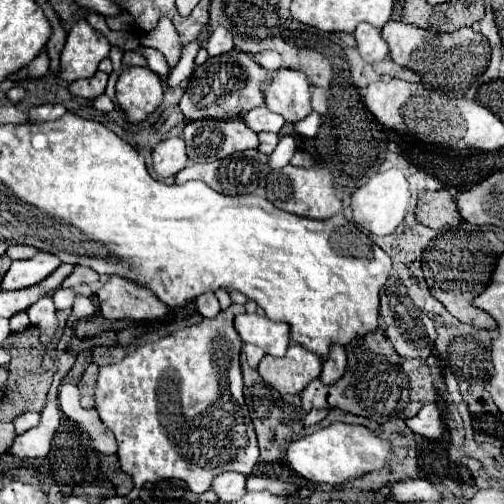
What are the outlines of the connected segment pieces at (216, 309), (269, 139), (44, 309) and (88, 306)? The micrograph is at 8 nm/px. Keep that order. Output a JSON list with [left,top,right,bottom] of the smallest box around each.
[[195,292,221,318],[259,132,279,156],[29,296,57,342],[71,294,95,320]]

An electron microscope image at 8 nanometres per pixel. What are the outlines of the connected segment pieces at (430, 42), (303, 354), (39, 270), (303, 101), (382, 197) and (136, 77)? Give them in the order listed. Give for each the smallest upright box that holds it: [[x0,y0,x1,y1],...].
[[383,20,491,92],[257,344,323,394],[1,252,61,290],[265,70,311,122],[353,168,409,236],[113,62,163,122]]

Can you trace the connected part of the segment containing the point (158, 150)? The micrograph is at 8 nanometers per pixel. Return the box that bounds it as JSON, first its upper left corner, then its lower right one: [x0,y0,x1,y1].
[151,138,189,176]

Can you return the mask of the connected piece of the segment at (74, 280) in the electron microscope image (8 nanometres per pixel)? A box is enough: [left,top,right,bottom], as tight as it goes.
[61,266,99,288]

